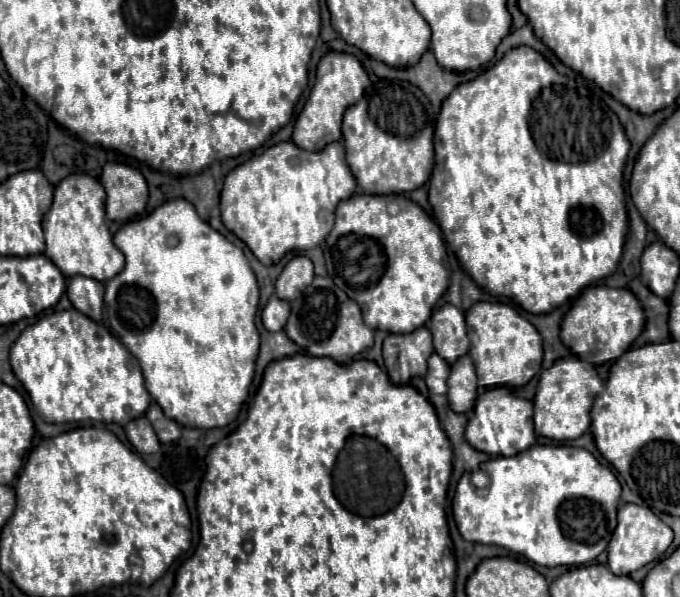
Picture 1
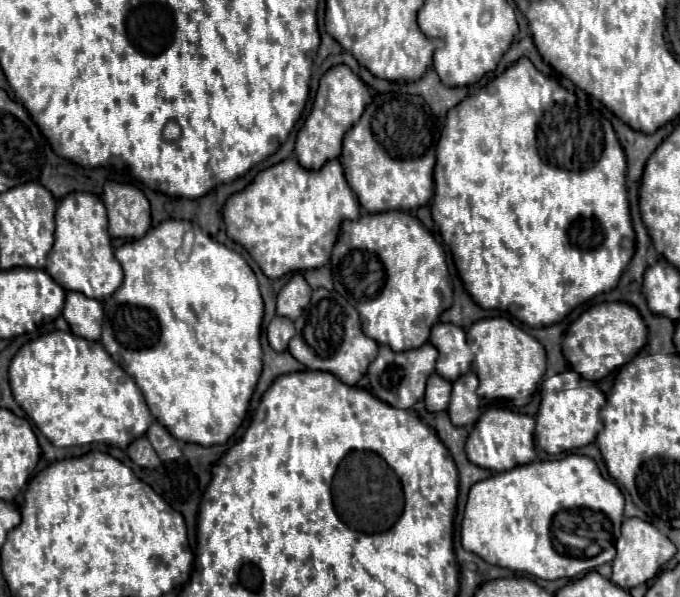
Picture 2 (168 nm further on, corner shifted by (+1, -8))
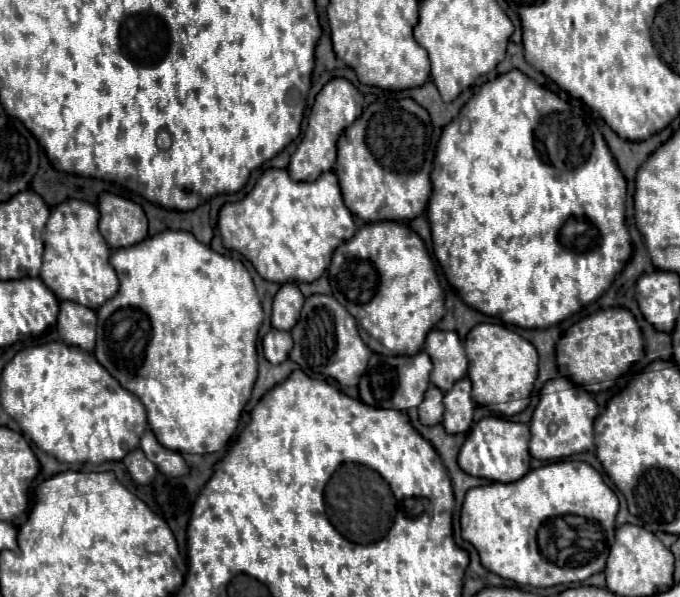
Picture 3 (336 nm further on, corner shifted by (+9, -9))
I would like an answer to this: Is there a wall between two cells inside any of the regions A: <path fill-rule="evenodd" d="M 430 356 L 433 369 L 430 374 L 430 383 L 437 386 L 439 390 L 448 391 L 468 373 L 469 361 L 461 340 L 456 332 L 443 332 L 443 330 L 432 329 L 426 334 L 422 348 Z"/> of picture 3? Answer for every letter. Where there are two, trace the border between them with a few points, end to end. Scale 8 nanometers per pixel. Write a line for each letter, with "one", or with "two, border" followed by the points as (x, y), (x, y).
A: one

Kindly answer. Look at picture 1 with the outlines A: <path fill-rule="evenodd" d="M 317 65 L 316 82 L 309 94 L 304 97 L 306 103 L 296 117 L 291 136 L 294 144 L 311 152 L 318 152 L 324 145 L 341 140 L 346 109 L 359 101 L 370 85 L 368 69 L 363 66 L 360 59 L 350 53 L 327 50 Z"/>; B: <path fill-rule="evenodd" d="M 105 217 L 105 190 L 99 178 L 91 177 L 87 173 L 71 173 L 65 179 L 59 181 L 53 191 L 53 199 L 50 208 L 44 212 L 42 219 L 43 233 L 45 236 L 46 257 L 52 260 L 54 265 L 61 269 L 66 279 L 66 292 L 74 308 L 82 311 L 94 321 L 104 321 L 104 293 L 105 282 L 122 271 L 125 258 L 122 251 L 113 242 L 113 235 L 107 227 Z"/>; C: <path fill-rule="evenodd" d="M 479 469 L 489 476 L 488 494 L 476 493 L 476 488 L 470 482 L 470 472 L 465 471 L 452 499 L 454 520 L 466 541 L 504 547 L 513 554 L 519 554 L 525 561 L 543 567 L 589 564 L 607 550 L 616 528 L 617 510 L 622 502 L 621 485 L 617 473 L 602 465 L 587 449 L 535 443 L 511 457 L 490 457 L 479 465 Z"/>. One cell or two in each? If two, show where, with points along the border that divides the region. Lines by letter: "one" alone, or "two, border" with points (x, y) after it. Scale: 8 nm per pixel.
A: one
B: two, border (68, 278), (79, 274), (104, 282)
C: one

